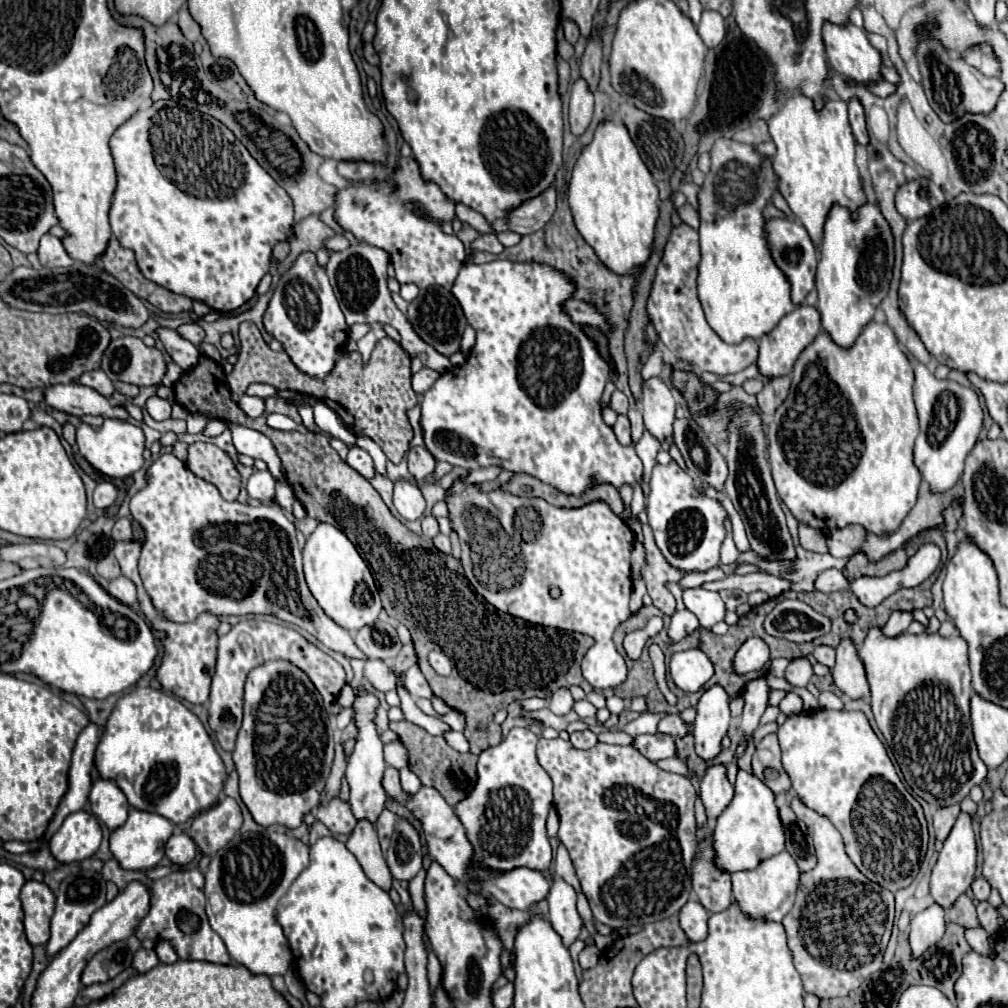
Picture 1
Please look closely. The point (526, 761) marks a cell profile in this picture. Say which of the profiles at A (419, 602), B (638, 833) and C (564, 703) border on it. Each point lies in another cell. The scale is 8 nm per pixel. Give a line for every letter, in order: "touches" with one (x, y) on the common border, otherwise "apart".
A: touches (496, 744)
B: touches (545, 771)
C: apart

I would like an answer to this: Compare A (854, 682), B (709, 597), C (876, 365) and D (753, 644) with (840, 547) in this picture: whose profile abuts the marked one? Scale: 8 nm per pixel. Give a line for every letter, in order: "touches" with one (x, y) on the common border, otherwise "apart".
A: apart
B: apart
C: touches (848, 526)
D: apart

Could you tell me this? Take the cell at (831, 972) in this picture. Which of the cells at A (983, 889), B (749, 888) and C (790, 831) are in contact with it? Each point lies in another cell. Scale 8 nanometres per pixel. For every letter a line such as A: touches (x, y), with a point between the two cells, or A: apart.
A: apart
B: touches (794, 896)
C: touches (808, 833)

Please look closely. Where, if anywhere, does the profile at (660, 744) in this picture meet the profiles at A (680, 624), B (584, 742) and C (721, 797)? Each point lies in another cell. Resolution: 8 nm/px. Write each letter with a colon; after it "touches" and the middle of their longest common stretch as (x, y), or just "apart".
A: apart
B: apart
C: apart

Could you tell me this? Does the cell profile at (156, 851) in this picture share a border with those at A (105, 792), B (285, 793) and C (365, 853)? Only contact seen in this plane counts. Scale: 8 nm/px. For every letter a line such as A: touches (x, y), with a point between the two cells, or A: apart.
A: touches (124, 822)
B: apart
C: apart

